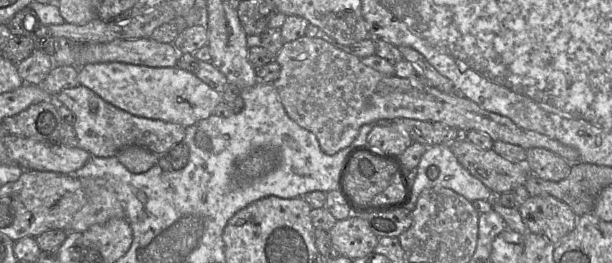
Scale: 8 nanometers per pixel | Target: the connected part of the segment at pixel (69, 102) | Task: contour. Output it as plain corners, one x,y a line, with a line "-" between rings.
81,84
61,90
54,100
73,112
73,127
78,138
78,147
88,151
91,156
113,157
123,148
130,146
143,147
159,156
182,142
185,137
186,128
182,125
134,116
104,101

